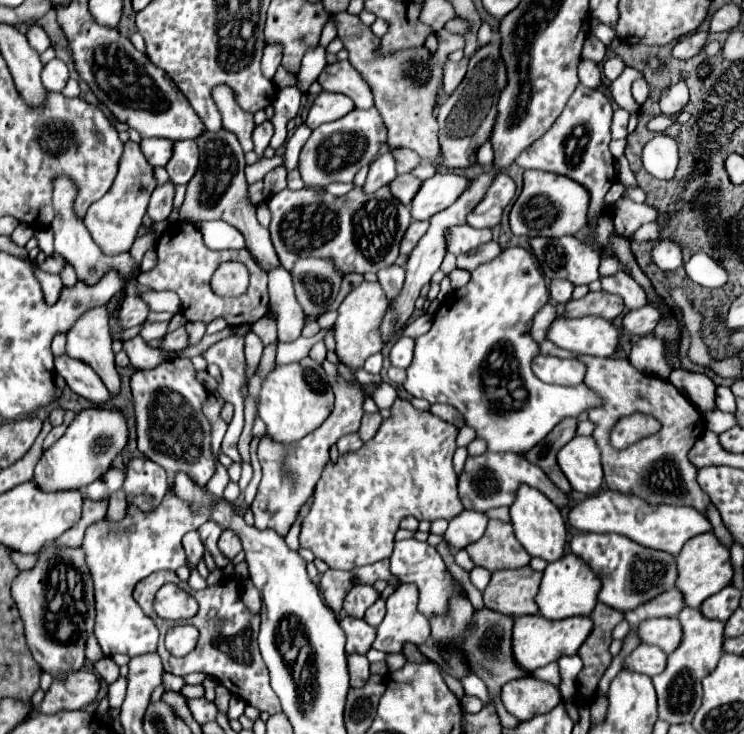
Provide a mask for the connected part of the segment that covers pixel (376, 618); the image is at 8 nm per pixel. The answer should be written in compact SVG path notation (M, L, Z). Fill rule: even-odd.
M378 598L378 600L366 610L364 620L366 620L370 626L378 626L378 624L382 622L382 618L384 618L384 600Z

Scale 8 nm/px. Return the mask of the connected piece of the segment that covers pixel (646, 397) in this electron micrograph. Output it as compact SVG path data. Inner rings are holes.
M576 356L576 360L586 364L584 384L588 388L592 388L602 398L600 406L588 410L588 420L596 426L592 436L598 442L600 452L602 452L602 468L604 468L606 486L610 490L618 490L618 492L624 492L624 494L630 492L630 494L642 496L644 500L648 500L652 504L690 504L690 506L698 508L700 512L704 512L710 498L698 488L696 468L688 462L688 450L692 448L696 438L700 438L706 430L704 416L700 414L700 410L670 380L664 380L664 378L658 378L658 376L646 376L646 374L638 372L626 358L606 358L606 360L602 360L602 358L594 358L594 356ZM634 412L654 416L660 422L660 430L656 434L652 434L652 438L648 438L648 440L634 442L624 450L616 450L610 442L610 432L620 418L632 416Z

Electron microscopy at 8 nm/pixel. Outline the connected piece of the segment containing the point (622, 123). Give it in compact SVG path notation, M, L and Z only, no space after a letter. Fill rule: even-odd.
M618 108L614 112L614 120L612 120L612 138L614 140L620 140L620 138L628 136L628 130L626 130L628 118L630 118L630 114L626 110L622 110L622 108Z

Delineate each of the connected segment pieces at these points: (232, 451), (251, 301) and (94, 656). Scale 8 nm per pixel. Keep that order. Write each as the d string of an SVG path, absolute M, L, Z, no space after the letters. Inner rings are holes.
M236 336L224 338L212 344L208 350L204 350L202 358L208 364L218 364L222 370L222 386L218 386L218 394L224 398L224 402L230 402L234 406L234 418L222 440L222 452L232 460L240 462L236 444L244 428L244 394L242 394L242 388L246 386L244 338Z
M178 220L178 222L172 222L166 228L166 232L160 236L156 252L158 252L158 264L148 272L140 272L138 282L152 290L176 292L182 300L182 314L190 322L200 320L204 324L210 324L214 318L220 316L220 318L228 318L228 320L239 318L239 322L235 319L236 325L254 324L268 312L268 274L256 262L256 258L252 258L252 254L248 250L210 250L202 240L202 232L192 222ZM226 260L240 260L240 262L248 264L248 268L250 268L250 288L240 298L222 300L220 296L212 294L210 278L212 278L216 266Z
M93 633L90 634L86 642L85 654L86 658L92 663L95 663L104 656Z

